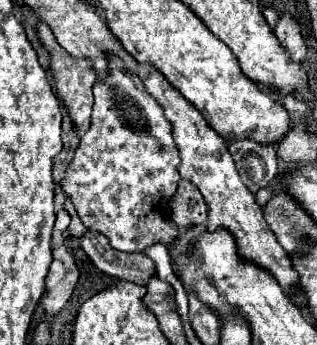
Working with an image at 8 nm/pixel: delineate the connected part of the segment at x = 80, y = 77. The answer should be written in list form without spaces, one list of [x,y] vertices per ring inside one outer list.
[[[39,22],[37,26],[37,34],[39,34],[39,40],[41,44],[45,46],[45,50],[49,52],[51,56],[51,72],[55,76],[55,86],[57,86],[57,94],[61,98],[61,102],[65,104],[65,108],[69,110],[71,118],[73,118],[73,124],[79,132],[79,136],[83,136],[83,132],[87,132],[87,124],[89,124],[89,116],[91,116],[91,106],[93,106],[93,84],[95,84],[95,68],[91,64],[91,60],[79,60],[79,58],[71,58],[61,46],[59,42],[55,40],[53,32],[49,30],[47,24]]]

